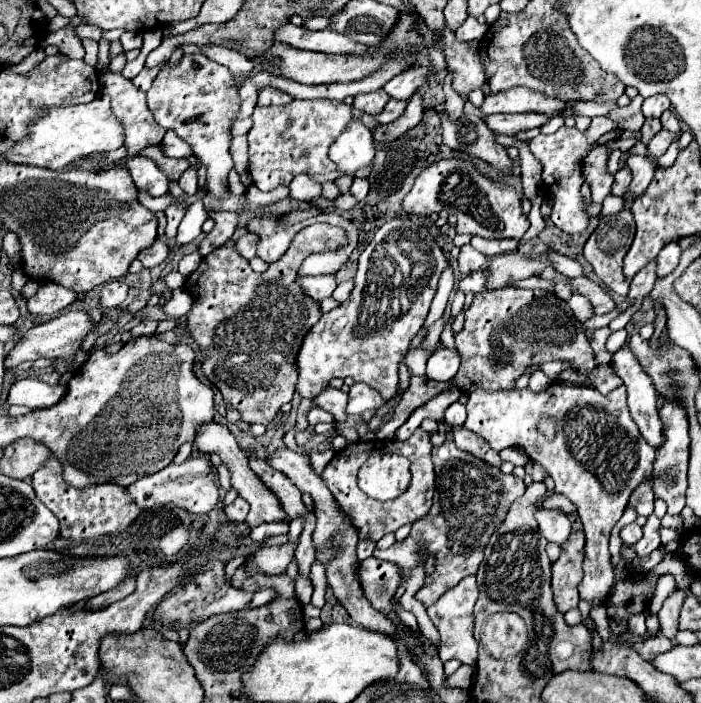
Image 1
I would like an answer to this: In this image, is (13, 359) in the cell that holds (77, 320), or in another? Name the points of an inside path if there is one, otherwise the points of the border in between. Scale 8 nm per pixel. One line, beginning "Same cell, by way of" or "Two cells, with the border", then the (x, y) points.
Same cell, by way of (56, 325)

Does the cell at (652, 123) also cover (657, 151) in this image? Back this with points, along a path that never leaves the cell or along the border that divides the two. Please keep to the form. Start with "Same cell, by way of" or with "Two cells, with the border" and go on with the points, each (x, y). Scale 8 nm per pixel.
Two cells, with the border (646, 145), (652, 140), (652, 137), (654, 137), (654, 135), (656, 135), (656, 133), (658, 133), (658, 131), (661, 131), (663, 128)

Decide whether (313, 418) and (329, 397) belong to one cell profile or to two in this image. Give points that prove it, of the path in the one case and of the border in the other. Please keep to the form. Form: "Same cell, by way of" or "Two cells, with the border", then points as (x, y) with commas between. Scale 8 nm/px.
Two cells, with the border (314, 406), (321, 407), (322, 409), (329, 411), (334, 416), (335, 422)

